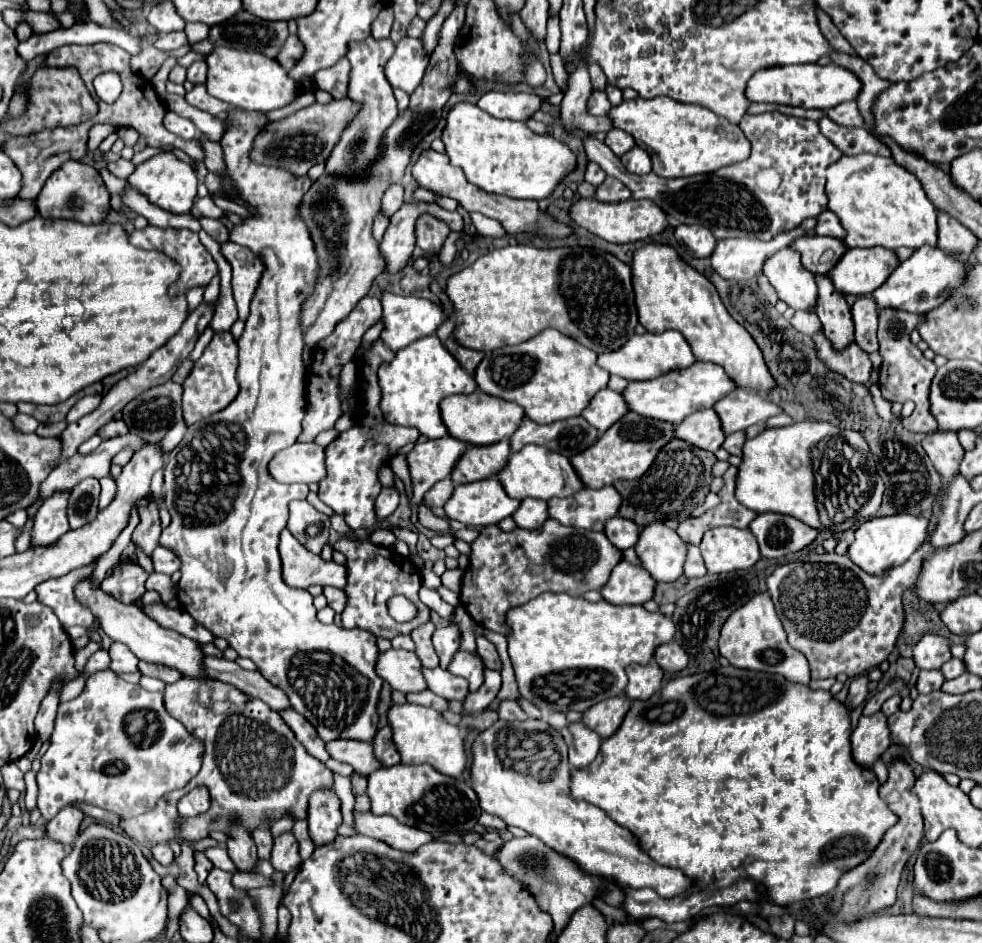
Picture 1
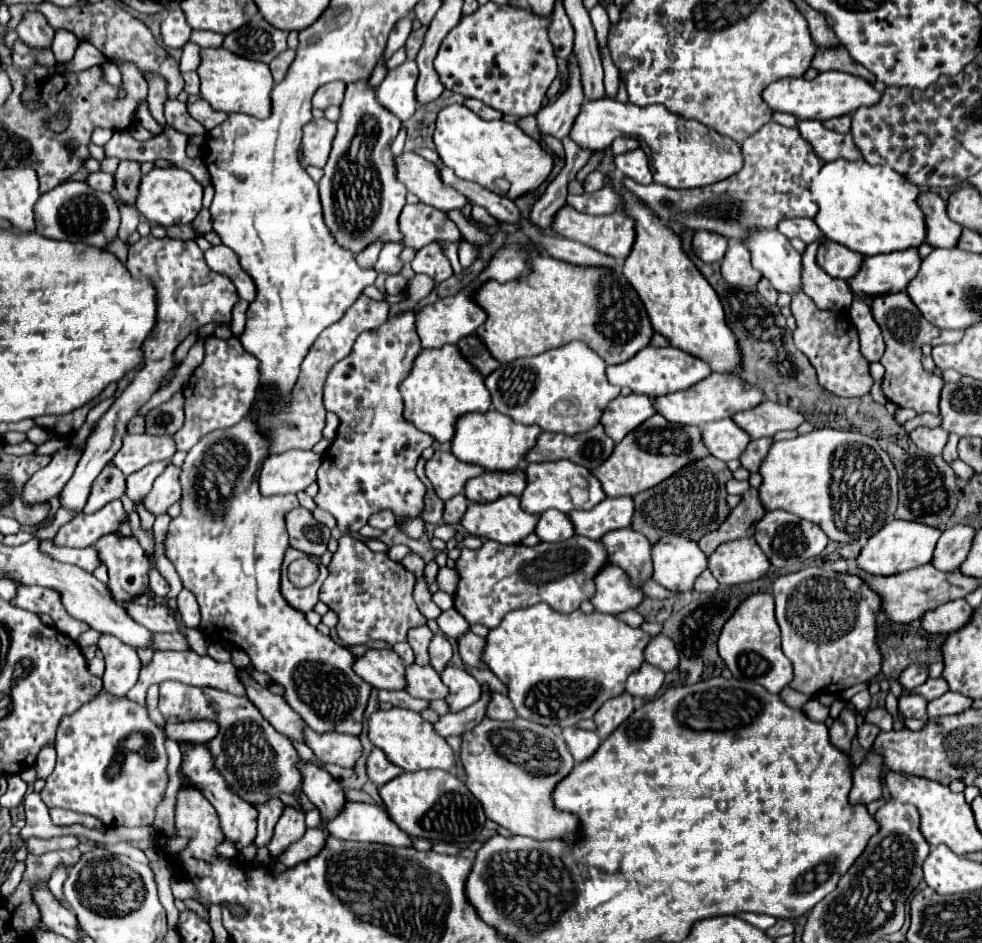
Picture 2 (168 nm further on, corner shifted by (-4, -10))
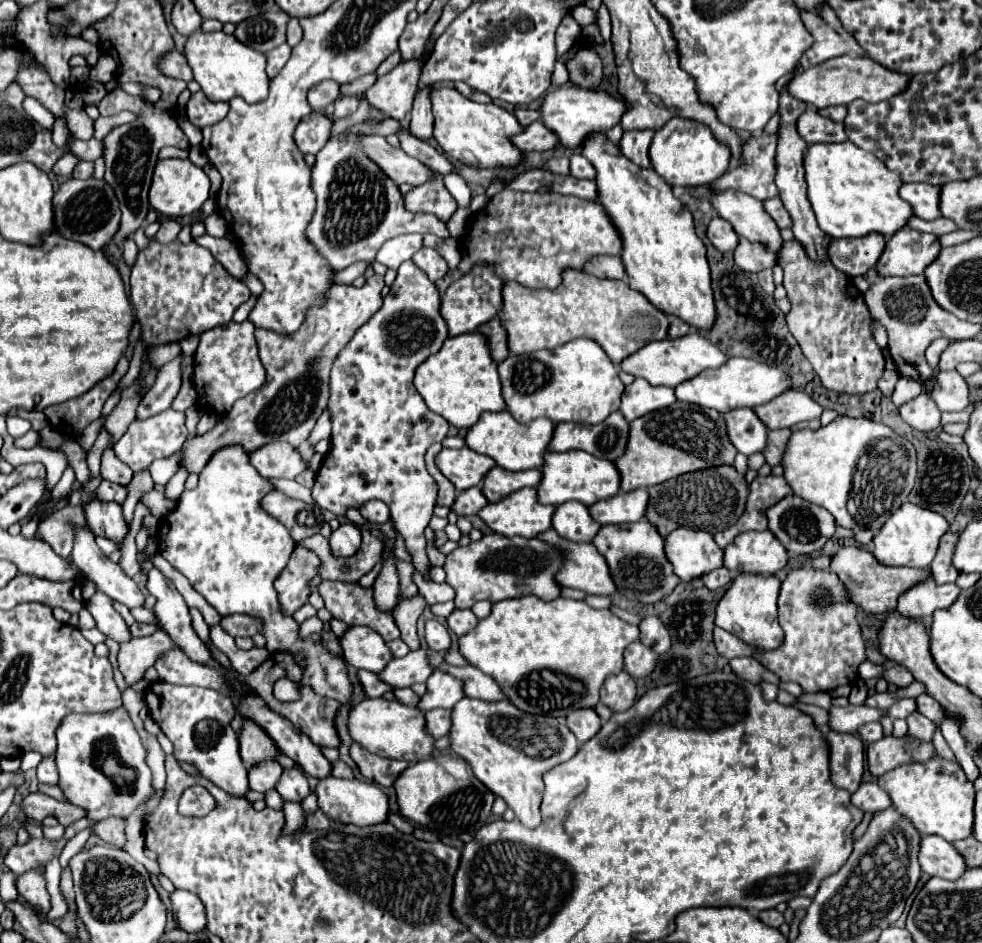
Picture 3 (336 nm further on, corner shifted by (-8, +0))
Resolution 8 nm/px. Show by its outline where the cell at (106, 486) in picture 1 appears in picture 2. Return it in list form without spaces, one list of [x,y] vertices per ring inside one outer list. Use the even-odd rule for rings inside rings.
[[[112,500],[94,514],[79,513],[68,524],[60,526],[52,538],[54,546],[68,548],[86,548],[100,538],[100,534],[116,532],[118,526],[126,520],[126,512],[120,500]]]

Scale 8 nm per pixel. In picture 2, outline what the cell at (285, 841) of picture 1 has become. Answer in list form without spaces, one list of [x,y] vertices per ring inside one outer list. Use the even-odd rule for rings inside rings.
[[[284,806],[284,812],[280,816],[280,822],[274,828],[274,836],[268,844],[268,850],[272,856],[278,856],[280,852],[286,850],[286,846],[290,846],[294,840],[302,838],[302,834],[306,832],[304,826],[304,812],[296,810],[292,806]]]

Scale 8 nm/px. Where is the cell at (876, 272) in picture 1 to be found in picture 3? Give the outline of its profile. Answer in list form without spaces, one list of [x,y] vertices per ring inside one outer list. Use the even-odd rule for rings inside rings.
[[[912,228],[898,230],[886,240],[886,248],[876,262],[880,276],[914,276],[922,274],[928,264],[938,256],[940,244],[932,234],[920,234]]]

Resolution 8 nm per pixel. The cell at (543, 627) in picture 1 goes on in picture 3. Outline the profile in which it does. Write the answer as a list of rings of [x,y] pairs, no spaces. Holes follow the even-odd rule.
[[[522,596],[494,604],[490,616],[480,620],[472,632],[460,638],[460,654],[472,666],[496,678],[508,700],[520,710],[528,710],[532,714],[544,712],[558,718],[566,716],[570,710],[576,708],[594,708],[598,704],[598,692],[602,682],[606,680],[606,676],[620,674],[624,670],[624,648],[628,648],[628,644],[636,640],[640,640],[638,626],[620,620],[610,610],[594,610],[586,602],[570,598],[556,598],[554,602],[544,602],[536,596]]]

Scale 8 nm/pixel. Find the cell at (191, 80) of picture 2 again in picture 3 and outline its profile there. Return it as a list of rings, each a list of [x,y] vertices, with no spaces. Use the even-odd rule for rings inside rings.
[[[172,50],[170,54],[166,54],[160,68],[162,68],[164,74],[168,74],[172,78],[182,78],[186,82],[190,82],[194,78],[192,70],[188,68],[188,62],[184,60],[184,54],[178,52],[178,50]]]

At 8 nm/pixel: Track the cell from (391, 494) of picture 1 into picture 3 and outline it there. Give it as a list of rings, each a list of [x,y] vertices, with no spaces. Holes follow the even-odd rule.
[[[372,500],[372,502],[364,504],[364,506],[360,508],[360,514],[362,514],[368,522],[372,522],[372,524],[384,524],[384,522],[390,520],[388,506],[386,506],[384,502],[380,502],[380,500]]]

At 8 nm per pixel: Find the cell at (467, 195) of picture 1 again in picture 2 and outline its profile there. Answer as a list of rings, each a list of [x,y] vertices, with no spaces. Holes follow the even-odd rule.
[[[404,152],[394,158],[396,178],[406,186],[408,192],[420,198],[420,202],[434,206],[438,210],[464,208],[468,204],[460,192],[444,186],[440,182],[440,174],[436,174],[436,166],[414,152]]]

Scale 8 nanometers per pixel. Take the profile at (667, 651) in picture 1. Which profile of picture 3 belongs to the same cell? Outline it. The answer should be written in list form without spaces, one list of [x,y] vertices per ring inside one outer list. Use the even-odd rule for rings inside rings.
[[[646,616],[640,622],[640,642],[652,648],[656,654],[666,654],[672,648],[672,638],[668,636],[668,628],[664,628],[658,616]]]

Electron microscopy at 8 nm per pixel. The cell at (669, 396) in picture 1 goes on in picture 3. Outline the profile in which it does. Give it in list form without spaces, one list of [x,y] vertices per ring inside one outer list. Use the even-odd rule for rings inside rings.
[[[730,358],[716,370],[704,370],[702,374],[694,376],[678,384],[676,398],[686,404],[700,404],[702,408],[714,408],[718,412],[730,412],[734,408],[752,408],[770,402],[784,390],[788,390],[788,376],[768,364],[750,360],[750,358]]]

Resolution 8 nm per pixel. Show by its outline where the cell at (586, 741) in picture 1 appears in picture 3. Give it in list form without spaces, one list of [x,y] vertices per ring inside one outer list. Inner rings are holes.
[[[582,708],[582,710],[576,710],[576,712],[568,714],[568,728],[578,738],[580,744],[584,744],[592,736],[596,736],[600,726],[602,724],[600,724],[600,718],[594,712],[594,708]]]

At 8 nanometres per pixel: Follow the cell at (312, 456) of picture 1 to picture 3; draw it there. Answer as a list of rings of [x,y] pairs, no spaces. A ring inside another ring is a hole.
[[[272,442],[254,450],[250,462],[262,478],[296,478],[308,470],[302,454],[284,442]]]

